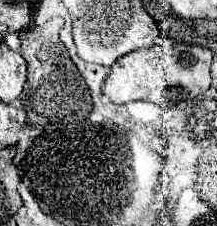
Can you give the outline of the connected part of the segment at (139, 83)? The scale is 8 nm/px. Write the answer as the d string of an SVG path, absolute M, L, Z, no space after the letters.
M151 46L151 48L143 48L143 50L137 50L137 52L131 52L131 54L125 54L123 58L119 58L113 66L111 66L111 72L107 74L105 78L105 84L103 84L103 94L107 98L111 98L111 102L115 104L127 104L131 100L147 100L147 102L153 102L153 104L163 104L163 106L169 106L165 104L169 98L169 94L165 94L165 86L169 86L169 46Z

